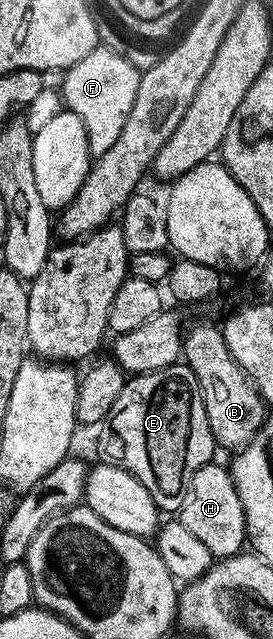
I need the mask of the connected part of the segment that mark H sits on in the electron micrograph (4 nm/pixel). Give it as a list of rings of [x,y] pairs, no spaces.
[[[213,461],[202,465],[202,469],[194,473],[179,509],[178,521],[190,529],[190,533],[194,533],[194,537],[198,537],[198,541],[202,541],[217,560],[229,559],[231,555],[239,555],[245,550],[250,532],[248,519],[244,516],[244,501],[232,479],[231,470],[225,464],[223,467],[219,461]]]

